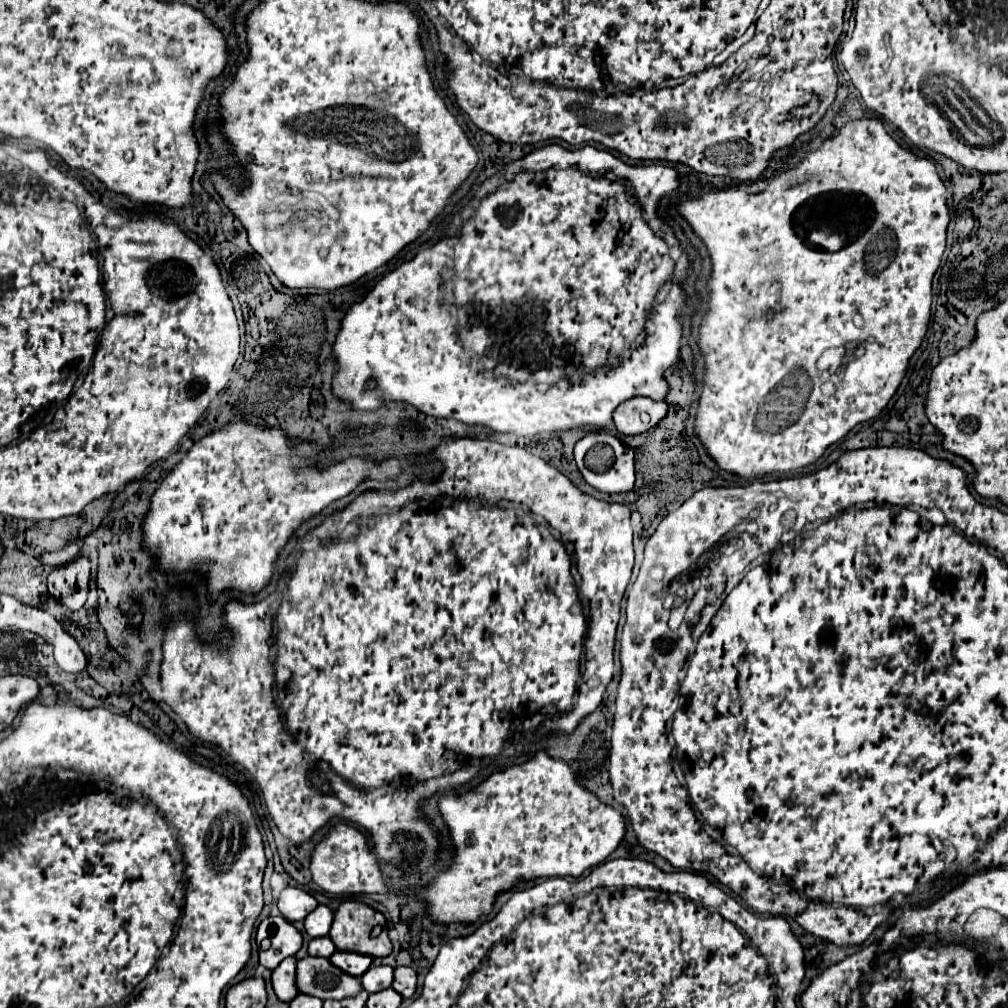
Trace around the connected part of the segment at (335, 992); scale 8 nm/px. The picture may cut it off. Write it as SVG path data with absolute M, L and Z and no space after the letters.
M303 957L297 961L295 985L299 993L313 995L319 999L343 999L361 991L359 979L351 977L329 963L323 957Z

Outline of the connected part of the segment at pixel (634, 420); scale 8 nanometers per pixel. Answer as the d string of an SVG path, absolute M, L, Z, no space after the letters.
M647 397L627 399L613 411L613 423L623 435L639 435L655 427L665 415L669 405L665 401L653 401Z

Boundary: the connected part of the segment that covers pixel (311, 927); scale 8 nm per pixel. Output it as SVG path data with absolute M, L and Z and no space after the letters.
M319 905L317 909L313 909L307 917L305 917L305 931L311 939L315 937L325 937L331 929L333 923L333 913L329 907Z

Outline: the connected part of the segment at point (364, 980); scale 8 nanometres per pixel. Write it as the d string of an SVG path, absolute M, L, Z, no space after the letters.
M379 965L379 967L371 967L363 973L361 977L361 985L367 993L377 993L387 989L393 983L393 967L389 965Z

